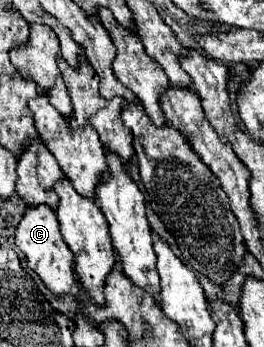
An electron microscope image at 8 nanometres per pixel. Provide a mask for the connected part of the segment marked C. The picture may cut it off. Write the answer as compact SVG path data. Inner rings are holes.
M26 207L26 213L16 227L16 245L26 255L28 267L40 275L52 293L66 295L78 291L74 277L74 257L70 255L70 249L60 235L60 223L50 207Z

